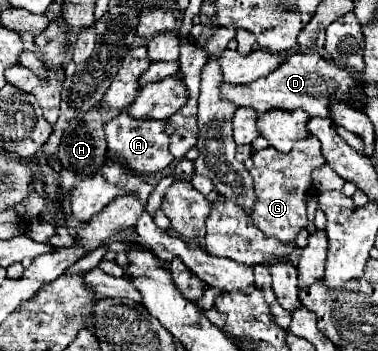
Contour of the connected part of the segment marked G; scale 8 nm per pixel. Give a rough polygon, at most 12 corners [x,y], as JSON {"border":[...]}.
{"border":[[317,137],[255,151],[253,223],[297,239],[325,165]]}

